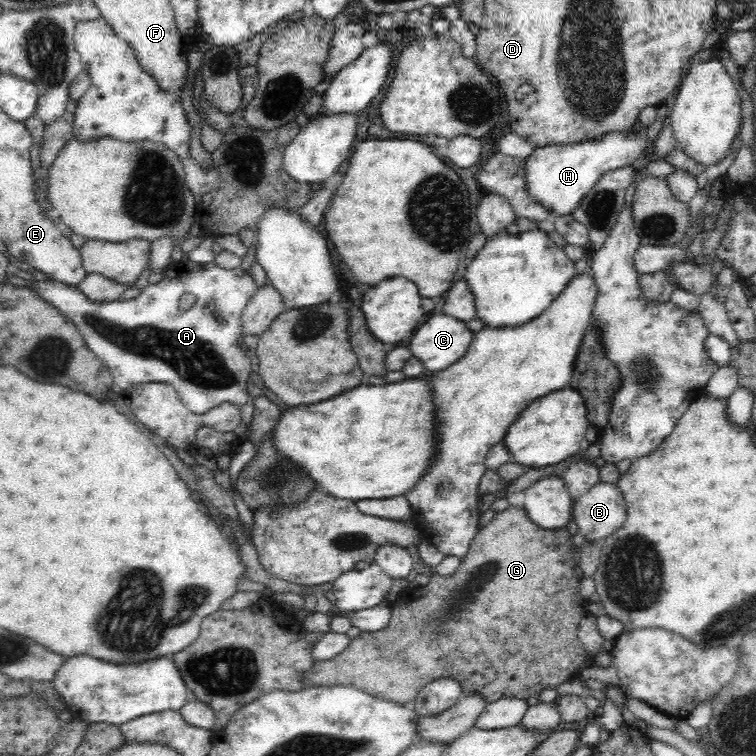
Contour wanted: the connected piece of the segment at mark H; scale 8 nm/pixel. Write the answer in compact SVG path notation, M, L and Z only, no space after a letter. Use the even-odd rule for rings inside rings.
M636 124L630 130L608 131L599 138L584 139L579 143L550 143L536 148L525 159L524 173L528 194L556 216L572 212L581 196L584 196L603 174L632 166L644 156L650 146L647 130L648 127Z

